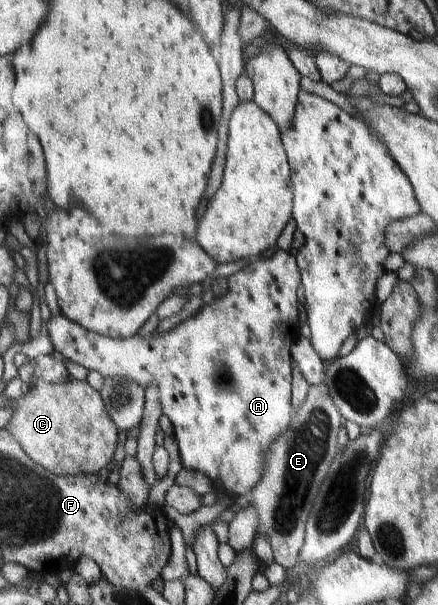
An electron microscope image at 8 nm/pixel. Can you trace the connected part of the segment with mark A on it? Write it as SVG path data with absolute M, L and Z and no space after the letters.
M276 249L271 255L270 258L253 258L243 270L227 277L228 290L224 296L214 298L210 304L204 305L199 311L196 311L194 317L190 317L174 329L164 332L164 334L157 334L154 331L152 336L146 336L146 338L136 334L132 336L132 338L113 339L86 330L86 328L76 322L72 322L72 320L62 314L51 316L50 320L46 322L46 334L50 336L52 348L60 352L65 359L84 366L86 370L94 370L94 372L102 374L104 378L128 378L128 380L136 382L140 388L144 389L148 388L148 386L156 386L156 392L158 392L158 396L160 396L162 412L168 416L172 423L173 435L175 436L176 442L178 442L179 454L181 455L183 466L187 469L203 472L210 478L216 491L221 490L234 498L248 496L250 492L254 490L254 486L260 482L262 472L264 472L264 454L270 450L274 438L280 436L280 434L290 426L290 418L292 418L293 415L291 405L291 348L296 342L300 329L297 290L301 284L301 274L295 256L289 251Z

